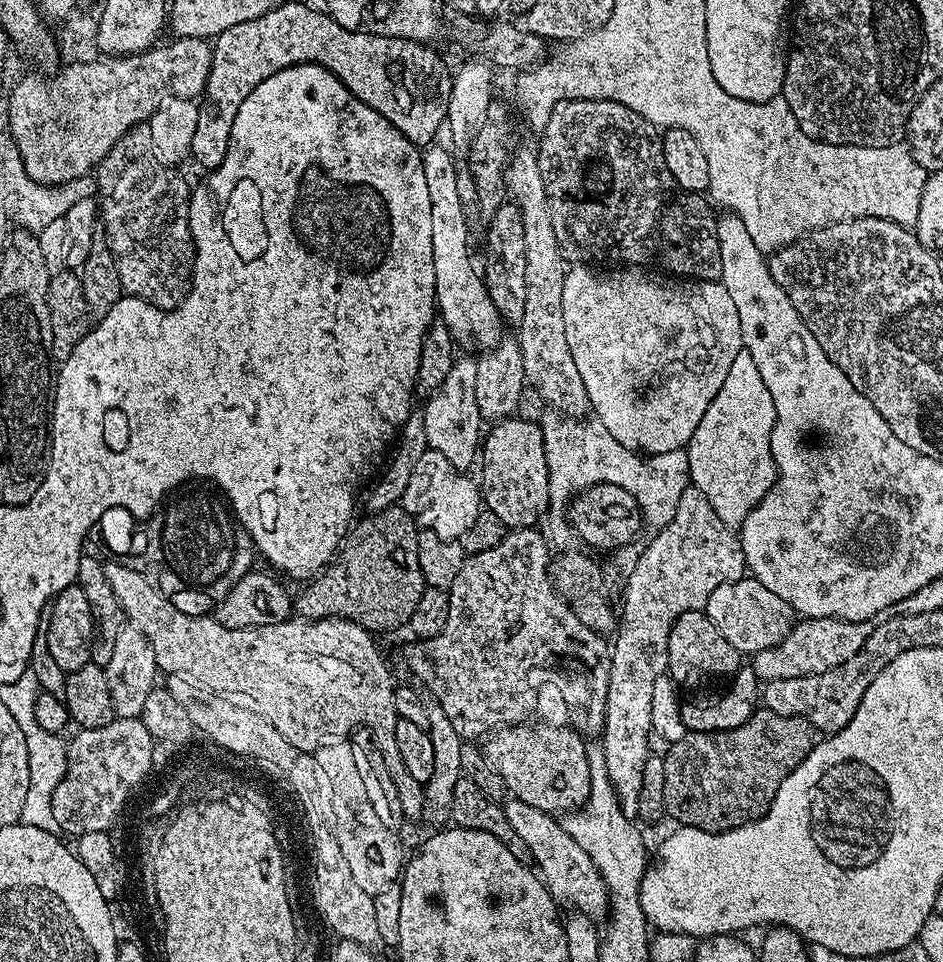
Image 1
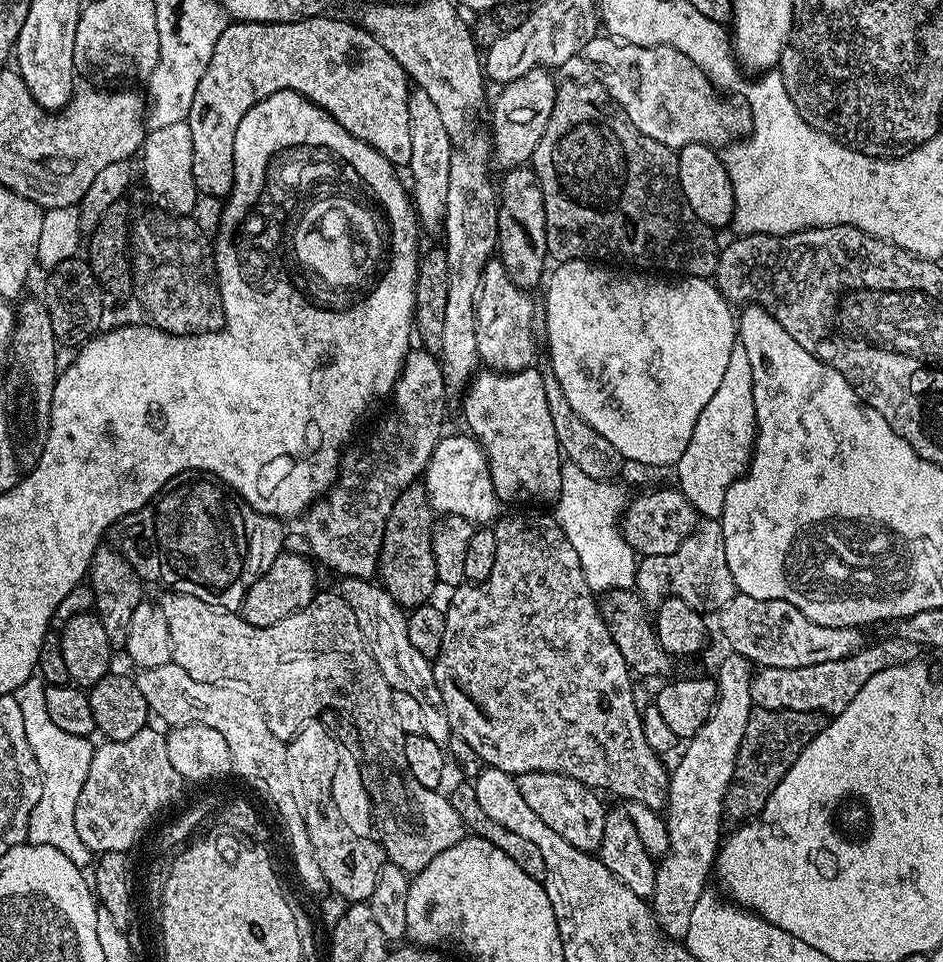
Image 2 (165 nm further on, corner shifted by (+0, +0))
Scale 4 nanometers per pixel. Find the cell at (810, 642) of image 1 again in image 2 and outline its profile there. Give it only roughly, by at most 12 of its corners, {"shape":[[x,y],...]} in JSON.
{"shape":[[726,653],[708,719],[668,781],[652,915],[683,941],[722,843],[754,707]]}

